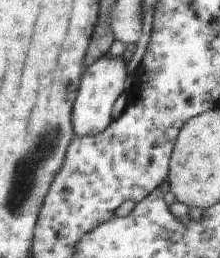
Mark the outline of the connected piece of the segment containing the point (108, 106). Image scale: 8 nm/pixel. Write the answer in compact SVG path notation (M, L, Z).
M107 54L85 67L71 112L75 136L82 137L101 133L111 123L113 103L125 91L125 79L128 76L126 64L127 61L122 57Z

